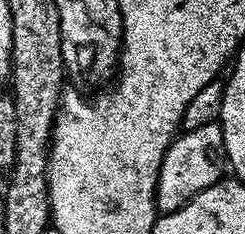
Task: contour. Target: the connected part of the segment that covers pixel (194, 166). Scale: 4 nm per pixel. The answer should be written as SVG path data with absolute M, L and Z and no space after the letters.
M219 121L202 124L202 128L184 130L179 136L173 137L160 165L160 175L156 185L157 211L166 214L174 212L182 208L191 198L198 196L198 192L221 181L226 174L227 161L228 153L224 147L224 133Z

